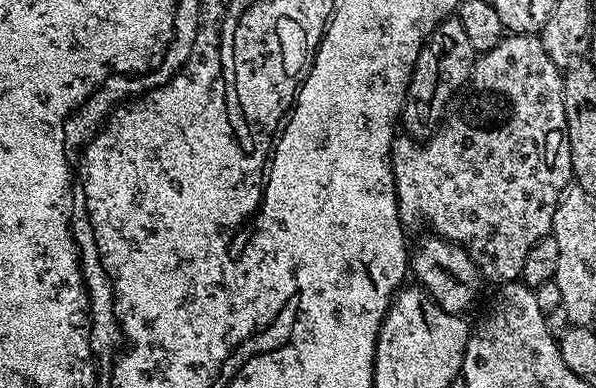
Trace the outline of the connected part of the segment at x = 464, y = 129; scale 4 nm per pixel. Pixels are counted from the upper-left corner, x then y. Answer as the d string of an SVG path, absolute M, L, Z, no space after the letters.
M507 35L501 43L497 43L497 47L493 47L493 51L482 54L473 67L471 80L448 104L443 120L439 122L431 136L426 138L425 144L422 140L406 135L396 136L391 145L391 170L399 204L399 219L408 230L419 229L428 221L431 224L430 232L436 237L443 237L447 241L452 241L454 245L461 246L471 256L473 263L486 280L488 277L491 281L499 281L498 283L518 282L523 276L525 255L529 255L529 247L533 247L533 243L537 243L552 232L553 215L557 211L557 203L573 181L571 144L567 134L563 102L563 73L560 66L555 65L553 59L549 59L549 55L545 55L542 40L535 35Z

